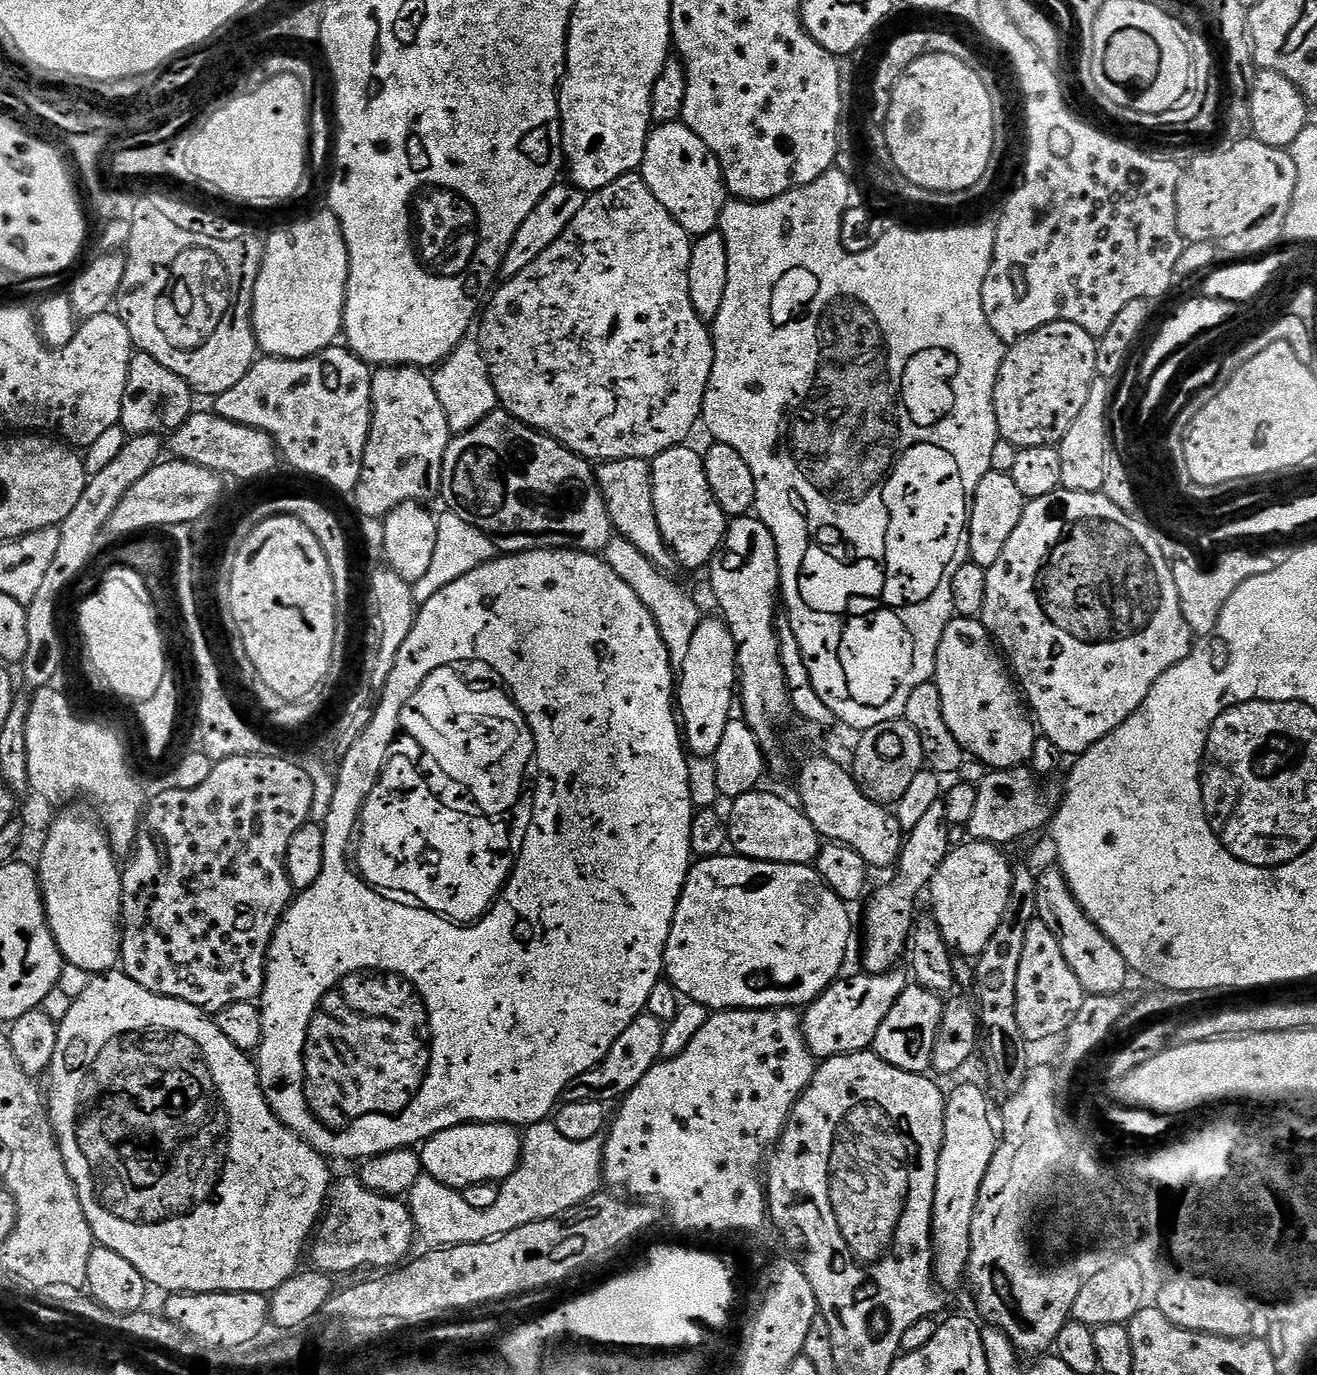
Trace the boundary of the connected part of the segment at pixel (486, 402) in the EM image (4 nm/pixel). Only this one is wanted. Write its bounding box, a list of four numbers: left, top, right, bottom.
[431,338,498,434]

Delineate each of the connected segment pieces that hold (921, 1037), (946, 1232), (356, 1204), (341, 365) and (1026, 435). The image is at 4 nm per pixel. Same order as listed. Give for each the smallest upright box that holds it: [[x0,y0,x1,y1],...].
[[872,986,945,1073],[932,1083,998,1290],[310,1175,417,1274],[214,346,372,494],[996,322,1098,449]]

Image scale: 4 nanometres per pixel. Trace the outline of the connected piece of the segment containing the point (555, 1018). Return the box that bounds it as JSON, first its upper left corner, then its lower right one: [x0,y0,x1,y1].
[258,548,694,1161]

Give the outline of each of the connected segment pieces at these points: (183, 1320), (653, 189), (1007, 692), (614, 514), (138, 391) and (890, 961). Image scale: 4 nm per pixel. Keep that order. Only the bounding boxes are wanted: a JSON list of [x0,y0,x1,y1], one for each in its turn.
[[162,1292,270,1347],[638,122,729,238],[934,618,1038,770],[595,459,677,570],[119,351,194,437],[862,803,950,975]]

